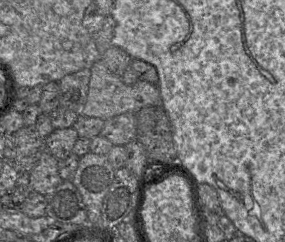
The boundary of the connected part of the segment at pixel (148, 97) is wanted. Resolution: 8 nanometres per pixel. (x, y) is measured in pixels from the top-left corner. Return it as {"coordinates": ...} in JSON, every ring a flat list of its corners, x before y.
{"coordinates":[[101,60,91,66,87,98,80,115,96,117,105,121,126,112,136,113,147,106,161,106,158,85,142,79,138,79,132,85,127,85,122,81,121,76,110,72]]}

